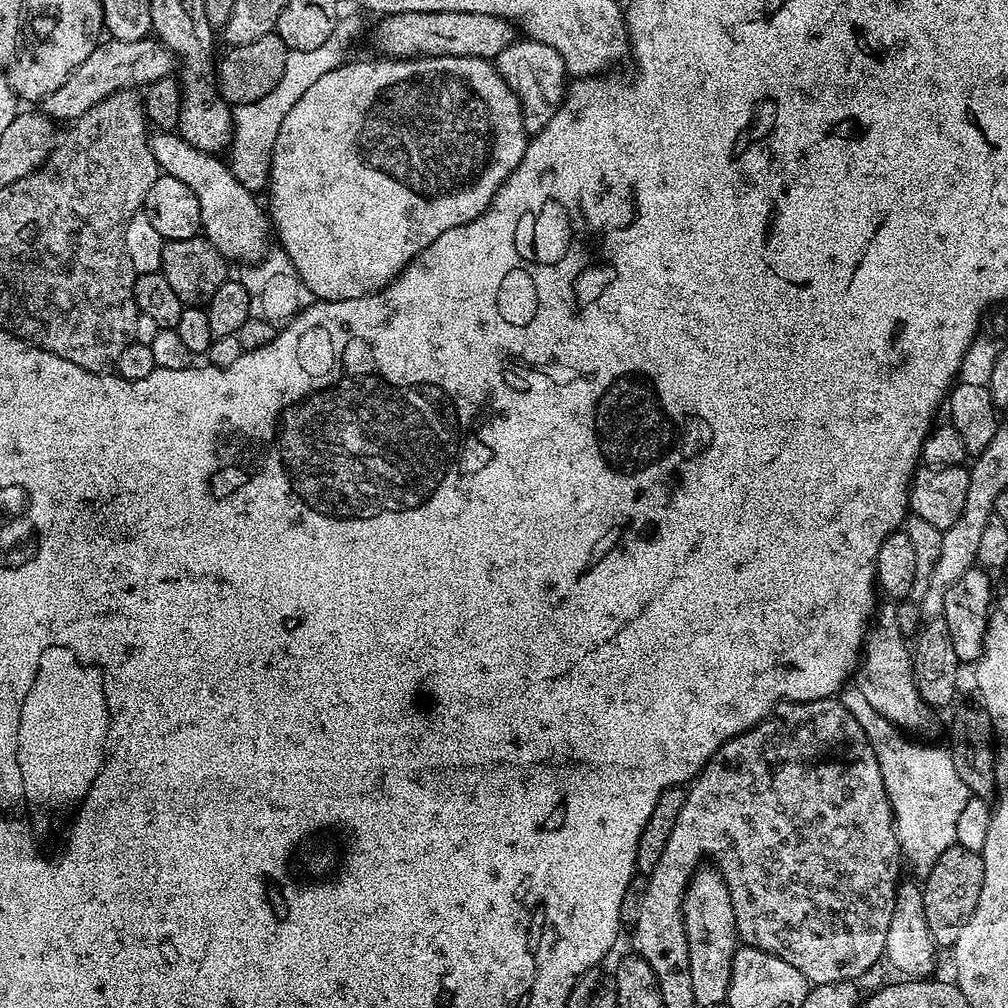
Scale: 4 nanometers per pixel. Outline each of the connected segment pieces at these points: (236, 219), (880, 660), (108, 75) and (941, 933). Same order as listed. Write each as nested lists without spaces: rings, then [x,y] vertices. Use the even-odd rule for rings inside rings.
[[[175,131],[165,136],[153,135],[150,140],[152,154],[161,173],[178,178],[178,182],[186,182],[190,190],[194,190],[194,198],[198,198],[200,226],[205,240],[216,247],[224,259],[229,262],[237,260],[240,266],[255,264],[269,251],[270,220],[260,209],[257,197],[238,178],[234,178],[231,167],[224,164],[213,153],[203,152],[190,146]]]
[[[881,603],[875,613],[874,623],[866,633],[862,655],[854,669],[854,686],[862,690],[866,702],[870,702],[870,706],[874,706],[874,710],[878,710],[882,718],[905,733],[924,732],[931,726],[934,712],[918,694],[918,686],[912,673],[910,644],[898,631],[895,603]]]
[[[111,38],[105,39],[105,44],[97,43],[91,54],[50,94],[45,100],[39,101],[38,108],[43,115],[53,122],[76,120],[86,110],[90,110],[107,96],[125,90],[140,90],[159,80],[171,77],[174,72],[174,57],[165,44],[155,38],[139,40],[138,42],[122,42]]]
[[[954,846],[946,850],[946,854],[934,862],[930,874],[923,877],[922,895],[928,935],[941,949],[951,949],[952,944],[958,942],[962,926],[970,922],[970,914],[974,914],[974,906],[978,906],[978,894],[982,894],[983,873],[984,860],[978,852]]]

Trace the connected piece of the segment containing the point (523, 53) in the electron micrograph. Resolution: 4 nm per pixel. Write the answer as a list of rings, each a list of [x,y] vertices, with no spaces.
[[[518,38],[494,61],[498,74],[510,86],[513,94],[520,99],[520,110],[524,113],[524,122],[529,129],[539,130],[554,118],[558,106],[564,101],[566,91],[566,73],[562,54],[546,42],[538,42],[527,38]]]

